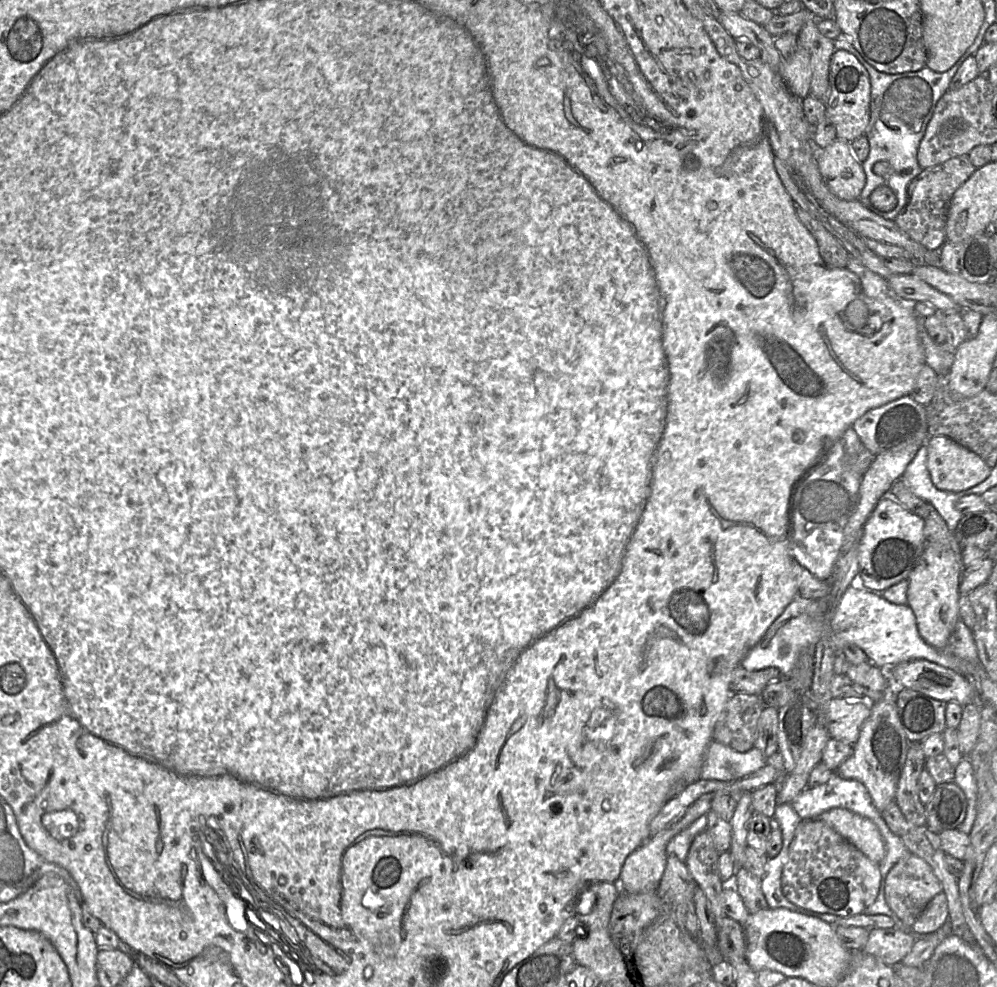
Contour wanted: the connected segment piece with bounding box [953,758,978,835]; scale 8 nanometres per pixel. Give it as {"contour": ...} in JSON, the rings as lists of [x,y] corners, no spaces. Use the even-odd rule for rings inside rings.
{"contour":[[[964,758],[960,763],[955,765],[953,781],[963,790],[968,803],[966,817],[957,830],[969,835],[977,814],[978,789],[973,767],[967,758]]]}

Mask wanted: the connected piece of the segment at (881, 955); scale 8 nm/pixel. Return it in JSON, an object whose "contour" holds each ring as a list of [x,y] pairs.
{"contour":[[[872,928],[863,950],[890,966],[896,966],[911,951],[916,938],[898,928]]]}

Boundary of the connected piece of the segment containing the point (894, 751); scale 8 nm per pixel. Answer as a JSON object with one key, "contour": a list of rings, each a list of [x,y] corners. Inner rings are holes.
{"contour":[[[890,691],[881,701],[871,704],[870,710],[870,715],[853,746],[853,753],[838,767],[836,773],[844,779],[863,783],[874,806],[882,813],[890,803],[895,801],[898,781],[911,742],[899,721],[895,691]]]}

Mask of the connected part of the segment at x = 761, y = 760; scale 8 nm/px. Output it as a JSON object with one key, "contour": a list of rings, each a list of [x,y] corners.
{"contour":[[[713,740],[707,749],[701,778],[732,781],[745,777],[765,765],[769,765],[767,759],[755,747],[746,752],[739,752]]]}

